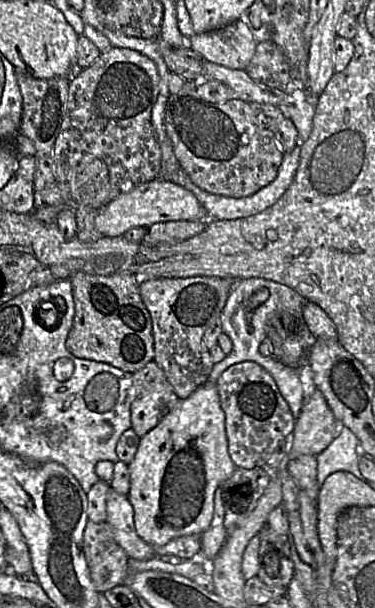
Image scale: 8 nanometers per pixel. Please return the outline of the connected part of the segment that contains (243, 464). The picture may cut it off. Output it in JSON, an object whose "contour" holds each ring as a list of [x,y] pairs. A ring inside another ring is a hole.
{"contour":[[[245,361],[227,368],[216,381],[220,405],[225,413],[228,453],[237,468],[265,468],[268,459],[283,441],[289,441],[295,420],[273,377],[259,364]]]}

